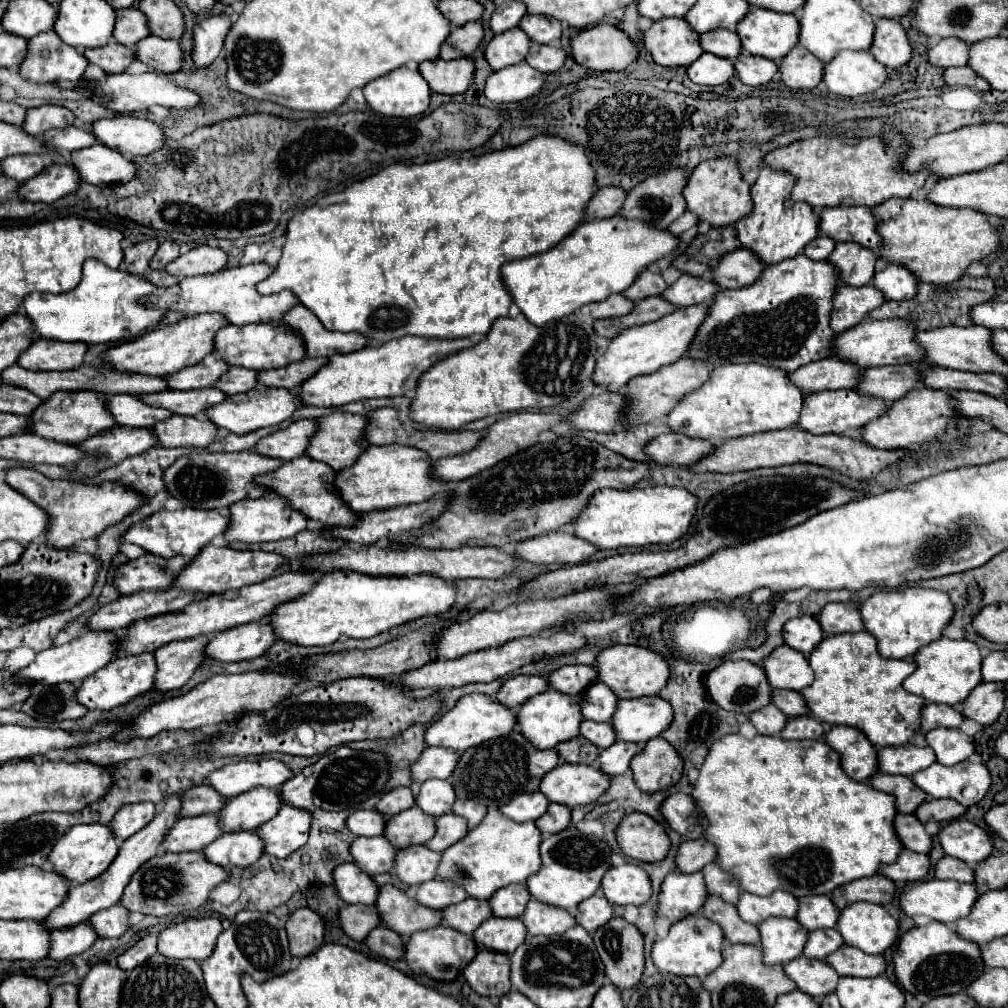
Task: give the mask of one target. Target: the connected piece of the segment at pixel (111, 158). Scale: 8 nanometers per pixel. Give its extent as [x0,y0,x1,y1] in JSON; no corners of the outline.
[72,143,136,185]

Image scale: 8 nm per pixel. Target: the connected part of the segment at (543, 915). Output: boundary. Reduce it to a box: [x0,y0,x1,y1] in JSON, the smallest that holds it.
[520,899,576,935]

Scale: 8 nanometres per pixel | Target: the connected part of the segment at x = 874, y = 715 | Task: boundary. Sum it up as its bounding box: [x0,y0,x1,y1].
[802,633,922,747]

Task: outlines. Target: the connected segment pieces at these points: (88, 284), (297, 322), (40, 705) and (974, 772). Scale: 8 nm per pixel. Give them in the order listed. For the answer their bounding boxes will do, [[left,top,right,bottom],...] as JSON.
[[22,259,166,343],[282,305,368,357],[22,683,88,723],[910,761,990,807]]

